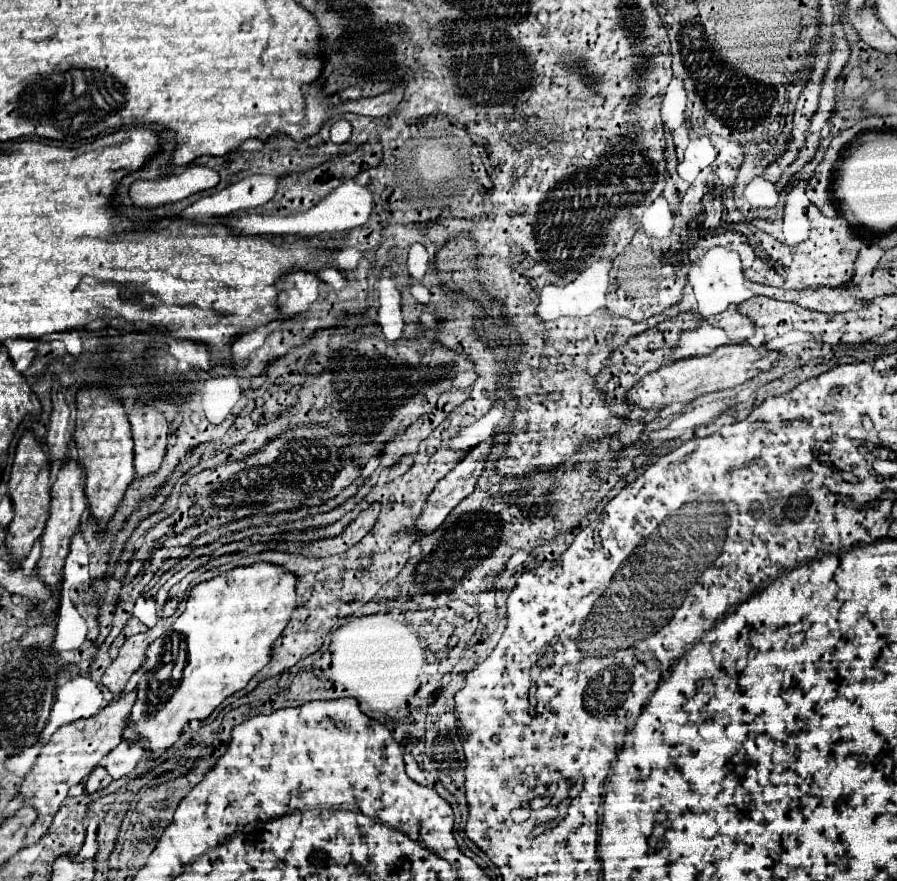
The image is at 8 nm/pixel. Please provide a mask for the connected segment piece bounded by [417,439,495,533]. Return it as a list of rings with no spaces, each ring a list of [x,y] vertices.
[[[487,439],[487,441],[479,443],[479,447],[473,447],[473,449],[455,465],[455,469],[451,469],[451,471],[435,485],[435,491],[433,491],[433,493],[429,495],[429,499],[427,499],[427,507],[423,509],[421,517],[417,519],[417,529],[419,529],[419,531],[423,531],[423,533],[435,531],[435,529],[445,521],[445,517],[451,513],[451,509],[457,507],[465,497],[469,497],[469,495],[475,491],[477,479],[479,479],[479,475],[483,473],[483,467],[485,467],[485,463],[487,463],[489,453],[493,451],[493,447],[495,447],[495,445],[493,445],[493,439]]]

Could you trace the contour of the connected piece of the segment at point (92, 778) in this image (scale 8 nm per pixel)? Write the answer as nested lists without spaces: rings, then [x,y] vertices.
[[[95,767],[95,771],[91,771],[91,775],[85,781],[85,789],[89,793],[93,793],[93,791],[97,791],[101,787],[107,787],[109,783],[111,783],[111,775],[103,767]]]

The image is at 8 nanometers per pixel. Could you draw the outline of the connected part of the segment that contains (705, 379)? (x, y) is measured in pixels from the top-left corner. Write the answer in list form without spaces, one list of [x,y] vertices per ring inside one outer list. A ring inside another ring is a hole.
[[[731,343],[731,345],[721,345],[709,355],[701,357],[687,357],[673,361],[671,365],[665,365],[649,375],[645,375],[627,395],[631,403],[635,403],[641,409],[649,409],[653,405],[659,407],[669,407],[671,403],[677,401],[693,401],[705,393],[713,391],[723,391],[731,389],[735,385],[745,383],[747,379],[753,379],[755,375],[769,371],[771,365],[781,357],[779,351],[767,349],[765,345],[753,347],[749,343]]]

